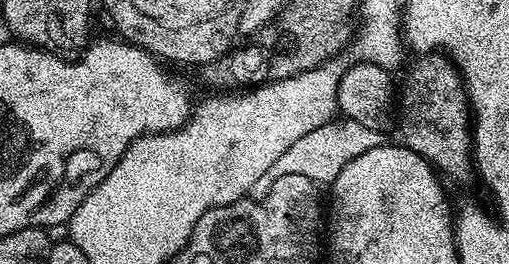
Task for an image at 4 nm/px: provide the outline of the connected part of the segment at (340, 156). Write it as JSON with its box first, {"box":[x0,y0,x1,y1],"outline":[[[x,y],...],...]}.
{"box":[248,117,386,203],"outline":[[[345,117],[335,118],[334,121],[325,123],[319,129],[314,129],[307,136],[300,137],[299,141],[290,145],[287,152],[271,168],[266,169],[263,176],[252,185],[248,197],[262,203],[267,199],[276,181],[292,175],[308,177],[320,185],[328,185],[334,181],[349,161],[354,161],[356,157],[360,157],[369,149],[385,146],[386,139],[384,138],[386,137],[383,132],[369,129],[357,121]]]}

